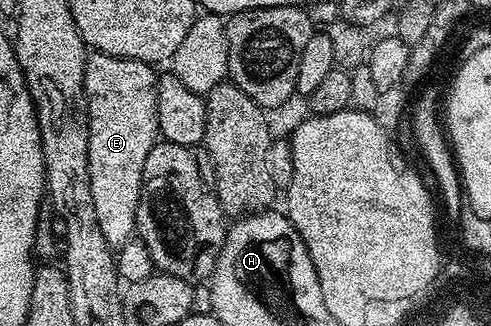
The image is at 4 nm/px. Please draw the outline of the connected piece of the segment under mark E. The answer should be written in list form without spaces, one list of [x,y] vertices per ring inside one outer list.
[[[91,54],[86,60],[86,72],[84,73],[84,85],[86,86],[86,112],[88,113],[88,177],[92,185],[92,205],[96,205],[96,222],[100,224],[100,233],[104,233],[104,241],[112,249],[122,247],[128,240],[136,235],[136,209],[142,192],[142,178],[144,177],[144,161],[148,161],[148,153],[152,153],[155,143],[159,142],[158,110],[156,109],[156,93],[158,92],[159,76],[154,75],[155,68],[144,61],[135,59],[121,59],[111,55]]]

